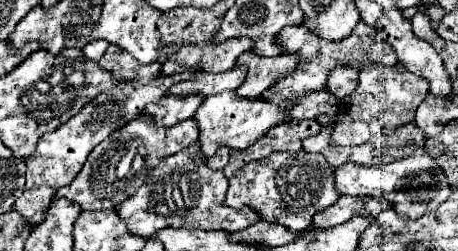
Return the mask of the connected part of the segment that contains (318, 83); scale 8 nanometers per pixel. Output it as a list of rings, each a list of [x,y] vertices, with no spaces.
[[[357,24],[357,28],[353,30],[353,34],[341,42],[329,42],[329,40],[321,40],[317,38],[311,30],[305,30],[305,26],[289,26],[285,30],[281,30],[275,38],[281,46],[285,54],[295,54],[297,56],[297,68],[289,74],[285,74],[285,78],[277,78],[275,84],[261,94],[261,98],[265,98],[267,102],[277,102],[277,106],[281,106],[281,110],[289,110],[289,100],[287,98],[301,98],[305,94],[317,92],[317,90],[325,90],[327,86],[327,78],[329,72],[335,66],[351,66],[355,70],[361,70],[365,66],[371,64],[379,64],[379,66],[393,66],[397,64],[397,56],[393,46],[387,44],[387,40],[383,40],[383,34],[379,34],[379,30],[367,26],[367,24]]]

